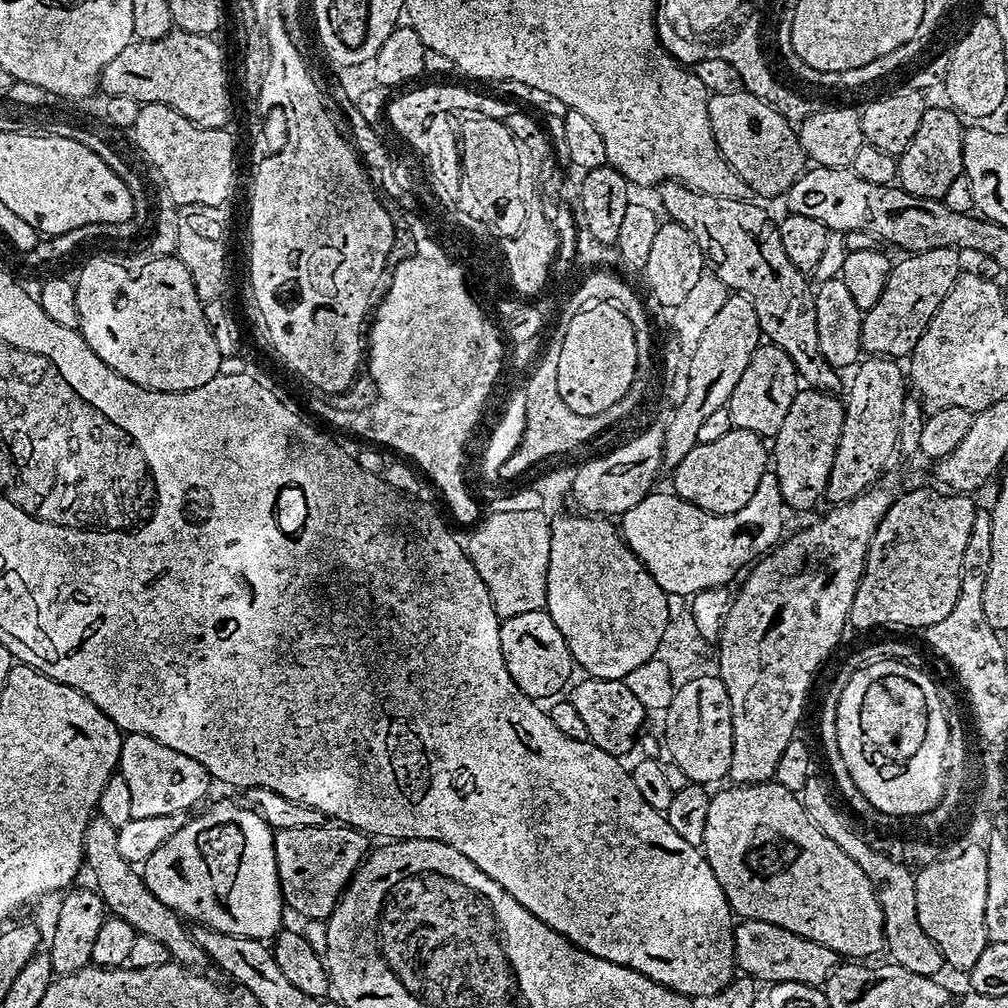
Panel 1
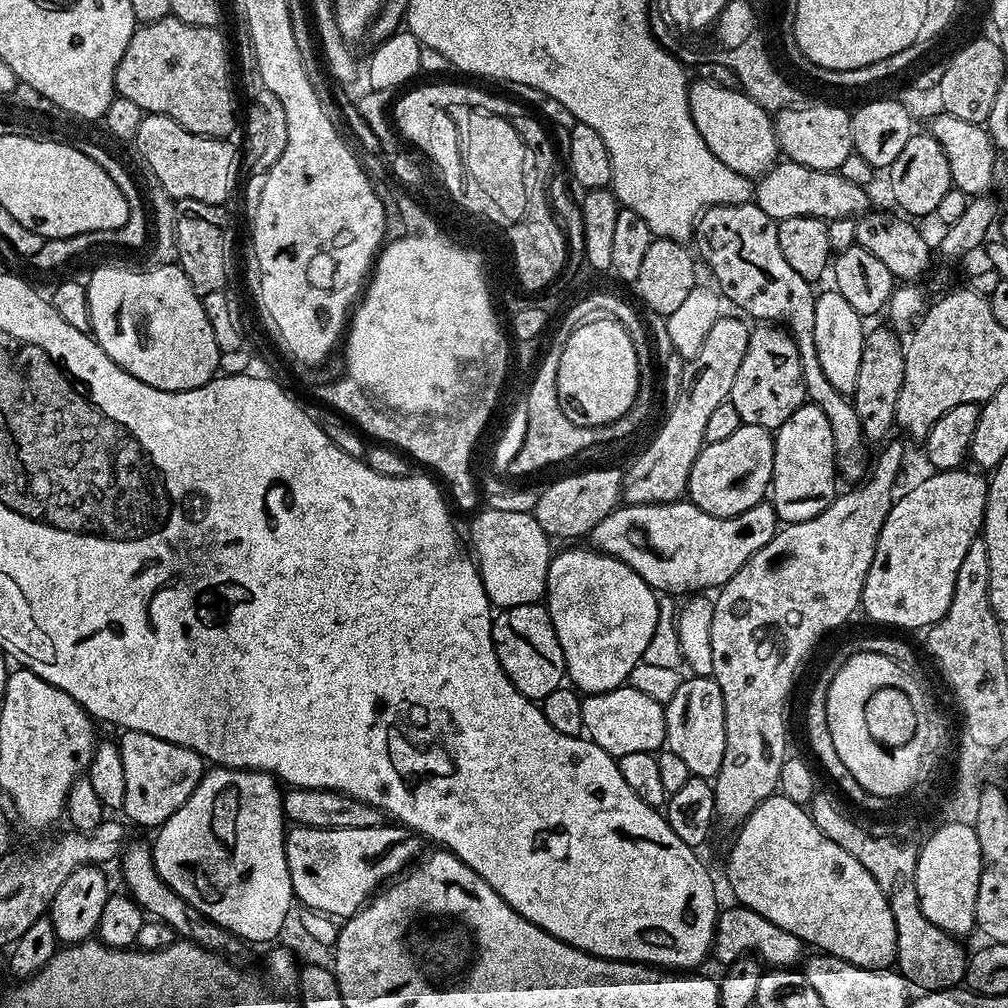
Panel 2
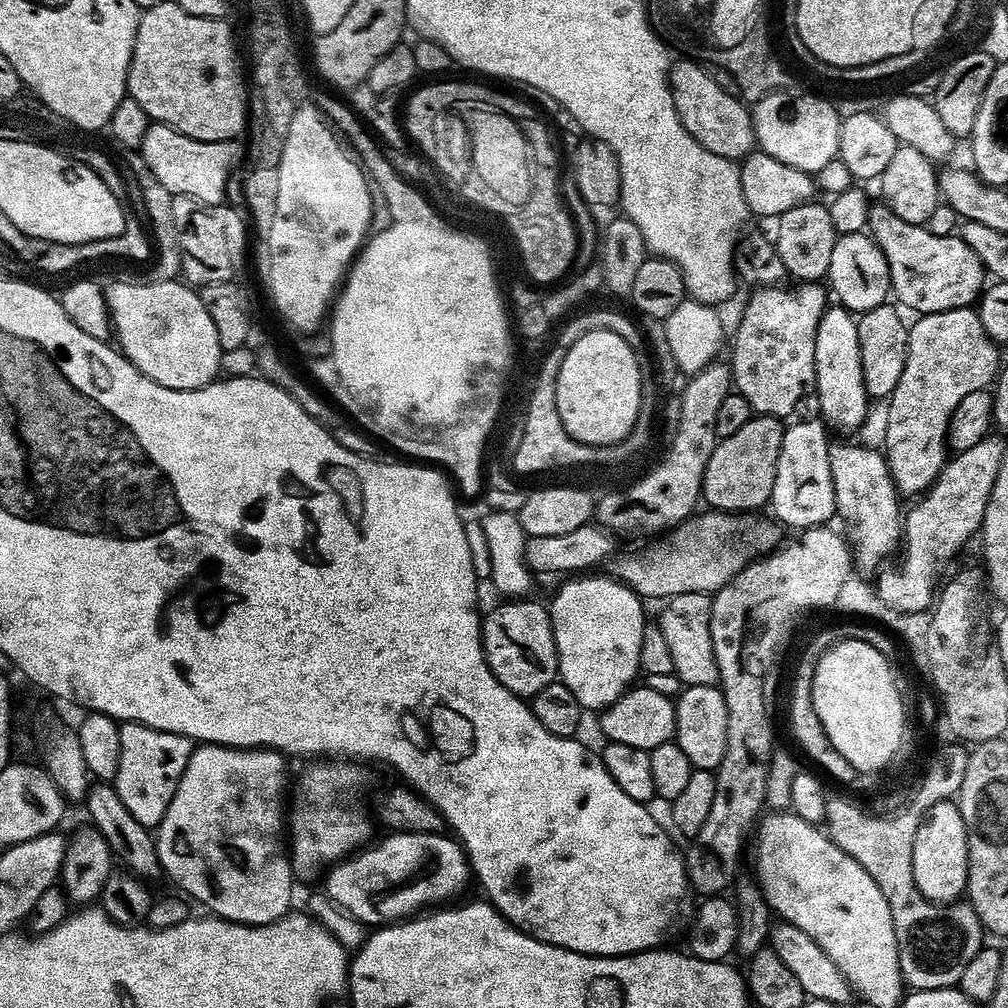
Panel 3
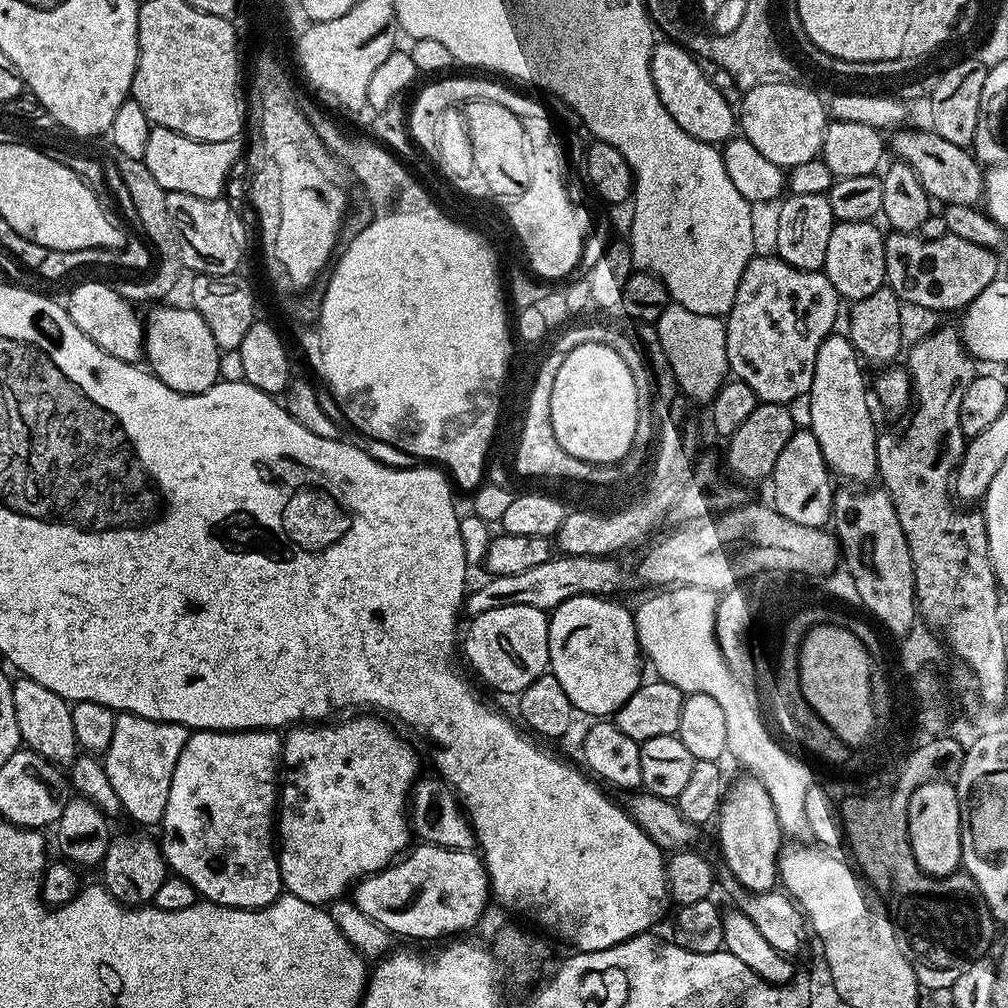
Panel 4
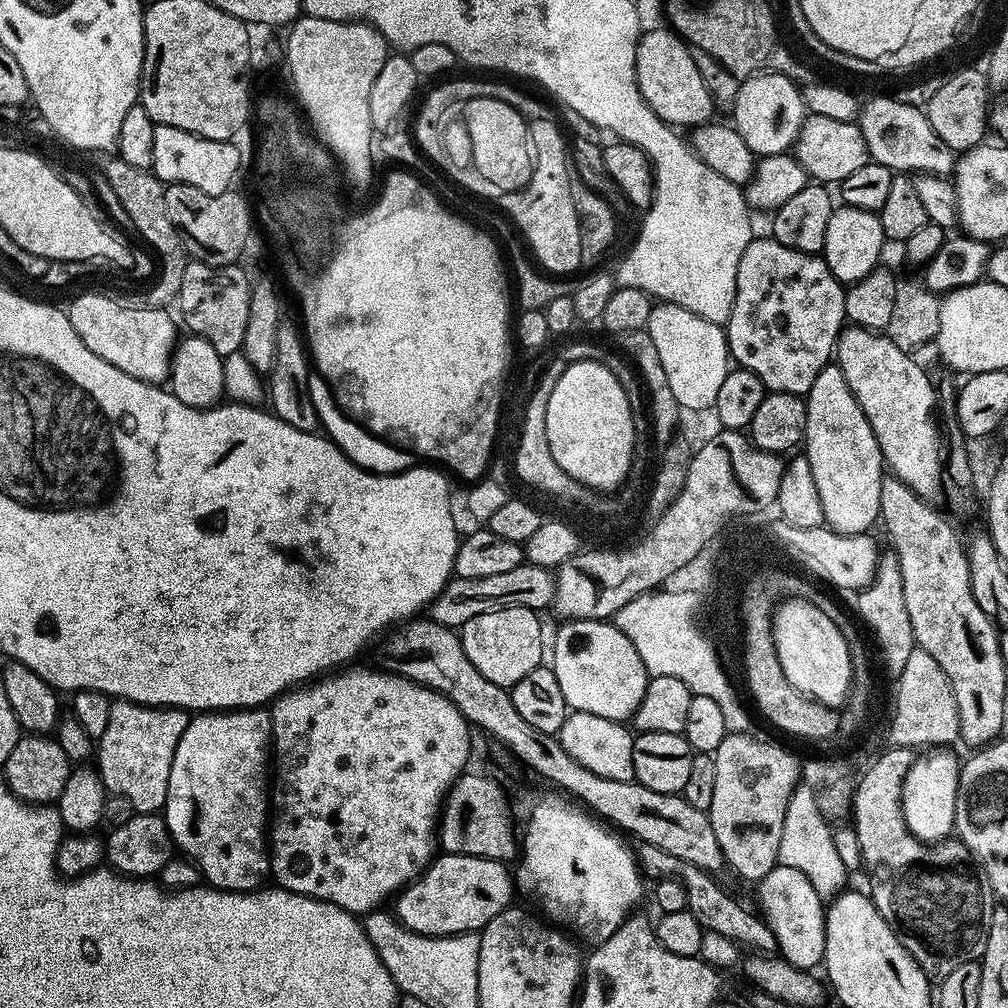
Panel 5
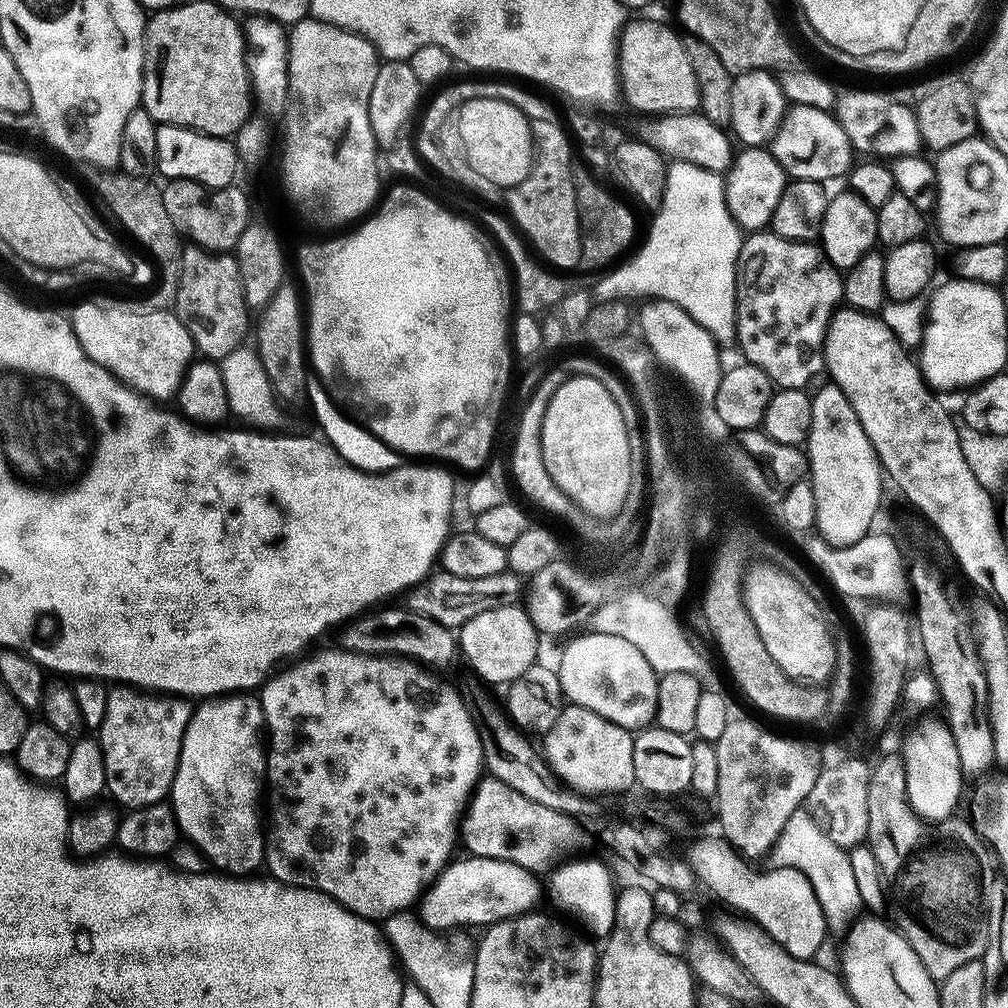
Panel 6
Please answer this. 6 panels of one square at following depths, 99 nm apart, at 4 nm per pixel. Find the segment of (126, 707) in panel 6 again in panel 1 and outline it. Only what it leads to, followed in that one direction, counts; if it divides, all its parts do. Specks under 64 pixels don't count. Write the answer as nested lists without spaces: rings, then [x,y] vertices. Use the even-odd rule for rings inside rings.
[[[129,732],[124,736],[118,774],[126,778],[126,787],[130,790],[130,814],[132,818],[158,818],[158,814],[188,812],[208,792],[210,777],[202,762],[162,746],[146,734]]]

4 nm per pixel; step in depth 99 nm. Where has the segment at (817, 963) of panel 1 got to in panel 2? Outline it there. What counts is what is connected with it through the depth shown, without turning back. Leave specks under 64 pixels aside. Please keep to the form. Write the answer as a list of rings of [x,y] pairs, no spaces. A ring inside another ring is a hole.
[[[743,906],[731,907],[725,912],[723,909],[717,915],[716,929],[712,939],[711,955],[714,960],[716,956],[720,966],[730,965],[738,958],[751,955],[759,958],[765,965],[771,966],[773,969],[791,969],[801,963],[806,952],[804,941],[799,940],[794,934],[790,934],[790,930],[782,930],[778,926],[774,926],[774,922],[762,918],[762,914],[758,914],[754,910]]]

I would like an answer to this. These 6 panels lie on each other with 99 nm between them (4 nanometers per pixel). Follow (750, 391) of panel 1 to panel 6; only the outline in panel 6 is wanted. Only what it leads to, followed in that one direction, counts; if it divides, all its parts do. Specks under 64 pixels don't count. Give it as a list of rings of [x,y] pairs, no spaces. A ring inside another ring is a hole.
[[[761,230],[745,235],[740,250],[740,257],[736,262],[736,341],[740,346],[740,352],[745,361],[758,370],[765,372],[772,380],[777,389],[782,388],[803,388],[809,387],[808,383],[815,378],[819,372],[825,371],[824,367],[824,331],[828,328],[828,321],[831,319],[833,312],[844,299],[844,276],[841,269],[835,268],[827,258],[824,257],[823,247],[819,243],[809,242],[806,240],[787,240],[779,236],[777,232],[771,230]]]

